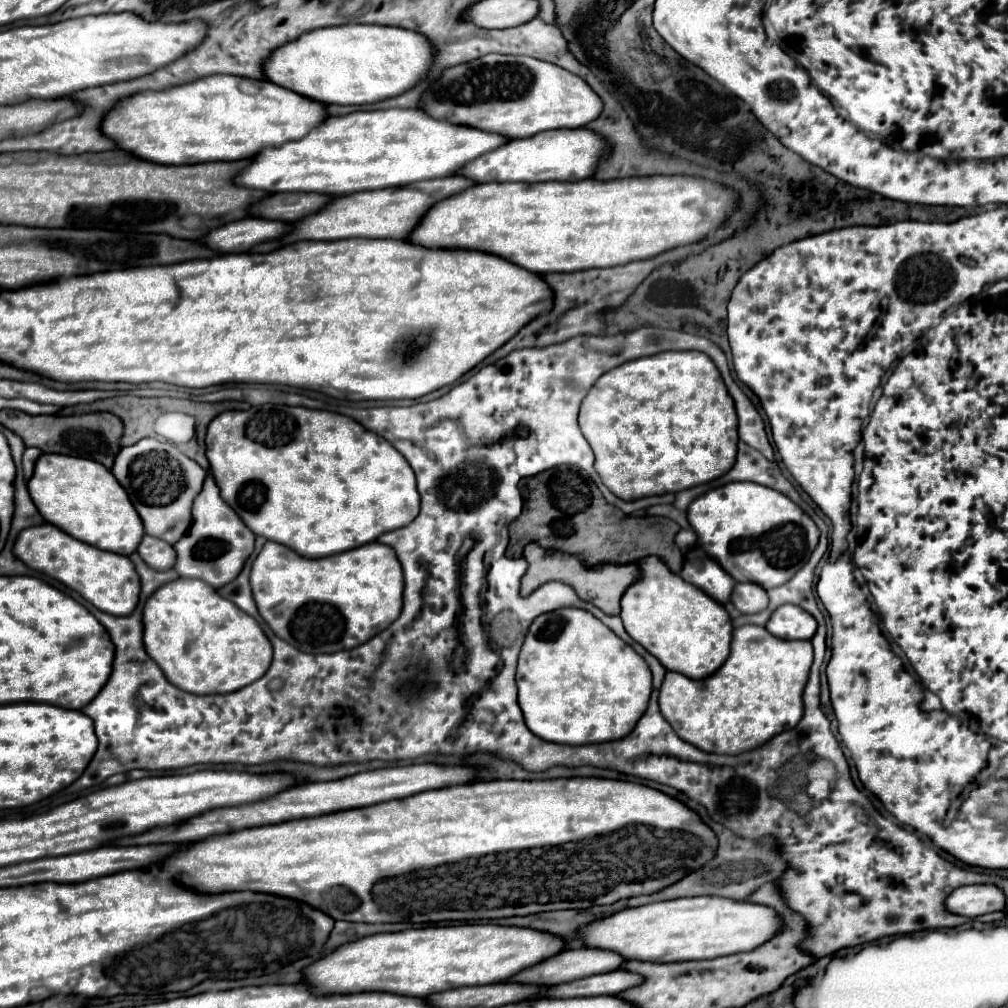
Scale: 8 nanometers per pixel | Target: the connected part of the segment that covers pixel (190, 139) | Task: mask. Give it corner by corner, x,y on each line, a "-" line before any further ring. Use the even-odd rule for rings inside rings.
209,75
205,79
197,79
193,83
177,85
167,91
145,91
141,95
133,95
131,99
121,101
109,115
105,117
103,133
111,135
119,143
119,149
135,153
137,157
155,161
155,163
171,163
171,165
191,165
191,163
207,163
207,161
237,161
259,155
269,147
281,147
293,139
303,139
309,131
325,123
327,111
321,101
307,99
295,91
281,89
279,85
267,79
245,79
231,75

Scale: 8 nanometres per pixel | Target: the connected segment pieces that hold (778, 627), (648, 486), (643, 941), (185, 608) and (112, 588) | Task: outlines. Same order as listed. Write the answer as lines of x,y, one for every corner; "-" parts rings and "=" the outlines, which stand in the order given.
781,605
771,613
765,627
779,639
811,639
817,631
817,621
797,605
=
665,351
665,353
657,353
651,357
641,357
635,361
623,363
623,365
607,371
605,375
601,375
597,379
597,383
591,387
591,391
583,399
583,405
579,411
579,427
595,453
595,471
599,473
603,485
621,499
637,499
637,497
661,495
661,493
679,493
683,489
691,489
695,485
709,483
709,481
725,475
733,467
739,441
738,417
735,413
733,399
727,393
727,387
721,379
721,373
715,367
715,363
705,353
699,353
699,351
=
713,895
701,899
673,899
651,903
643,907
623,909
607,919
593,921
583,929
583,939
589,947
611,949
625,959
639,961
691,961
691,959
715,959
721,955
733,955
741,951
753,951
773,939
781,929
781,919
765,905
717,899
=
179,577
171,583
161,585
145,603
143,625
145,651
161,667
165,677
179,689
185,689
187,693
215,695
237,691
265,675
273,659
273,647
265,637
261,625
251,615
241,611
235,603
223,599
213,587
209,587
201,579
=
45,523
39,527
23,529
13,551
29,569
65,583
105,613
131,615
139,603
139,575
137,571
133,571
133,563
129,561
129,557
77,541
55,525

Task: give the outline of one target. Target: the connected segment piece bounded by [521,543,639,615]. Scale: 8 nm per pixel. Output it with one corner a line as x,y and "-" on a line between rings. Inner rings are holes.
529,543
525,547
523,557
529,563
527,573
521,579
521,595
529,595
533,589
537,589
539,585
547,583
547,581
563,581
567,585
571,585
577,595
581,595
581,599
597,605
601,611
605,611
607,615
619,615
621,607
619,607
619,599
623,595
623,591
637,579
639,575
639,567
633,563
627,565
615,565
615,563
603,563
597,567
587,567
583,561
579,561
575,555
569,553
561,553
561,551
549,551
543,549
537,543

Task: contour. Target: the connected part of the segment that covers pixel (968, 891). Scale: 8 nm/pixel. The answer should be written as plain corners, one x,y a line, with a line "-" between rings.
963,885
947,901
947,909
965,917
979,917
1005,909
1005,893
997,885

